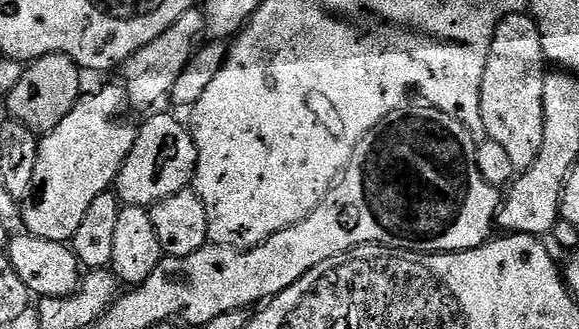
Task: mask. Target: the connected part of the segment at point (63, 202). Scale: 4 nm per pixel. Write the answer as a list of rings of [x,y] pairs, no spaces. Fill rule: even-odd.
[[[117,84],[117,86],[105,86],[102,90],[93,90],[82,93],[78,98],[77,103],[71,108],[71,112],[67,112],[67,116],[63,116],[63,120],[59,120],[59,124],[55,124],[53,130],[44,131],[39,138],[39,160],[35,160],[35,180],[33,181],[33,195],[29,197],[29,201],[24,203],[19,210],[19,218],[23,223],[25,221],[24,229],[28,233],[33,234],[36,238],[43,240],[55,240],[56,242],[63,242],[66,244],[72,243],[75,232],[79,232],[79,224],[83,224],[83,216],[87,216],[87,212],[91,208],[91,204],[95,204],[95,200],[99,200],[101,194],[110,193],[111,187],[116,183],[119,172],[123,168],[123,164],[127,160],[127,156],[131,156],[131,150],[135,148],[135,140],[137,139],[139,130],[136,125],[132,126],[129,122],[124,122],[121,117],[127,111],[127,95],[125,93],[124,85]]]

